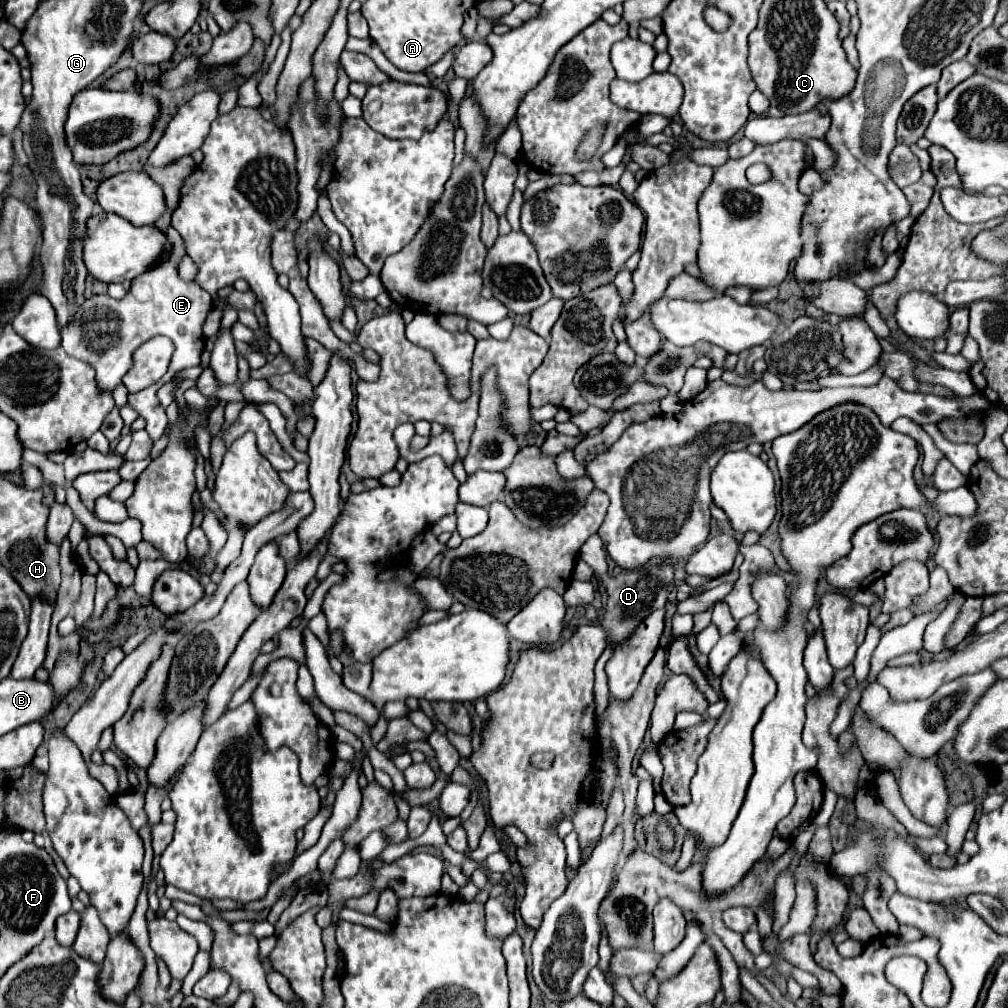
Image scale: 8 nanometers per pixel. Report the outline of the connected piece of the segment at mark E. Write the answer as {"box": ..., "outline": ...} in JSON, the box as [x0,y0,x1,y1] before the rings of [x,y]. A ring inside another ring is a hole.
{"box":[62,226,212,440],"outline":[[[172,226],[166,230],[166,234],[170,240],[168,252],[148,272],[132,280],[132,286],[122,300],[114,300],[110,296],[94,296],[82,304],[82,308],[76,312],[74,322],[62,328],[62,348],[66,350],[66,354],[92,364],[96,370],[98,390],[110,394],[116,386],[122,384],[122,376],[132,366],[132,352],[142,342],[158,334],[168,336],[174,342],[176,350],[170,360],[170,368],[160,380],[160,384],[152,384],[142,392],[128,394],[130,408],[134,408],[142,418],[146,418],[146,432],[152,440],[158,440],[168,424],[166,412],[158,404],[156,390],[162,384],[170,382],[176,372],[200,364],[200,356],[204,352],[202,324],[206,322],[206,316],[212,308],[212,298],[206,290],[202,290],[196,282],[186,282],[178,276],[176,264],[184,256],[184,244],[180,234]]]}

